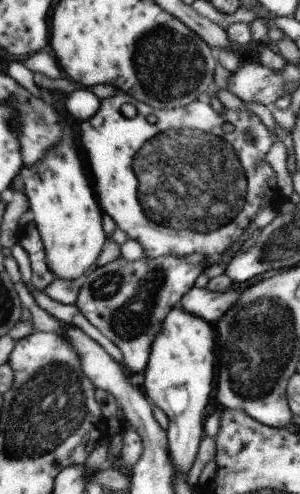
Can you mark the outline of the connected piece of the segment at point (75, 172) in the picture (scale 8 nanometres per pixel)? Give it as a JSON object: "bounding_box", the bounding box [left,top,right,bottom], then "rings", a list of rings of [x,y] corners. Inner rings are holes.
{"bounding_box":[19,118,108,281],"rings":[[[68,118],[63,119],[63,126],[64,136],[62,136],[62,140],[54,148],[47,150],[44,158],[38,160],[34,166],[22,167],[19,174],[24,180],[24,192],[29,202],[29,213],[44,240],[49,267],[58,279],[73,281],[81,278],[92,265],[97,264],[108,240],[104,242],[104,232],[102,232],[103,214],[100,214],[98,202],[96,202],[94,192],[90,188],[91,182],[88,182],[88,168],[78,154],[78,148],[74,144],[75,138],[72,138],[74,128],[72,128]]]}

